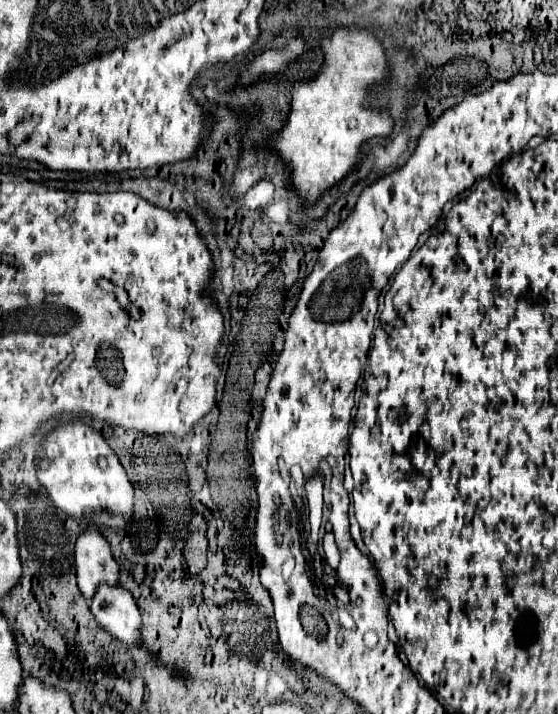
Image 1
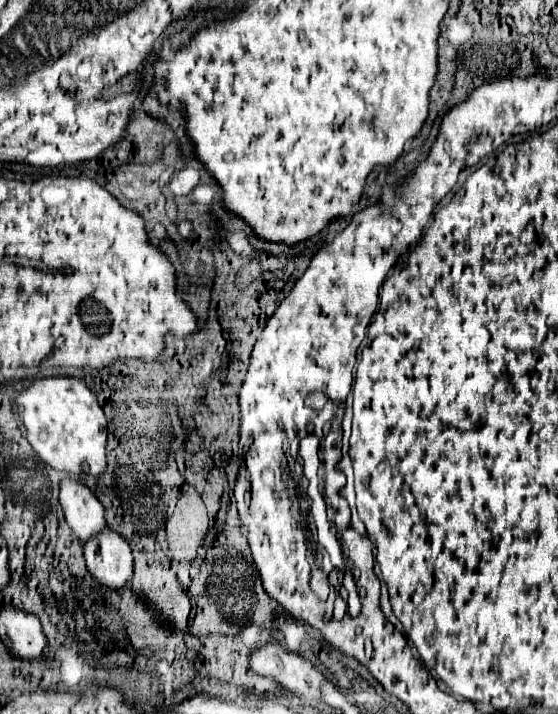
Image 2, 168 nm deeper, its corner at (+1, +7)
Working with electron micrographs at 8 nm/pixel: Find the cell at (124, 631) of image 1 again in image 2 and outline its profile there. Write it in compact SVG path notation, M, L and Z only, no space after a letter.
M106 528L102 534L84 542L84 556L92 576L106 588L120 590L132 580L130 542L116 530Z

